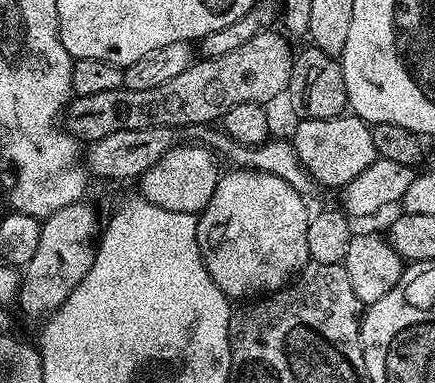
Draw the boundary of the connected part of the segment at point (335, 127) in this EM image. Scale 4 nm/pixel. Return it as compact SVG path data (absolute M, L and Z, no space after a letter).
M343 114L323 120L299 119L292 139L296 158L308 170L315 185L341 190L356 174L368 170L374 160L379 159L376 146L372 146L371 125L353 114Z

